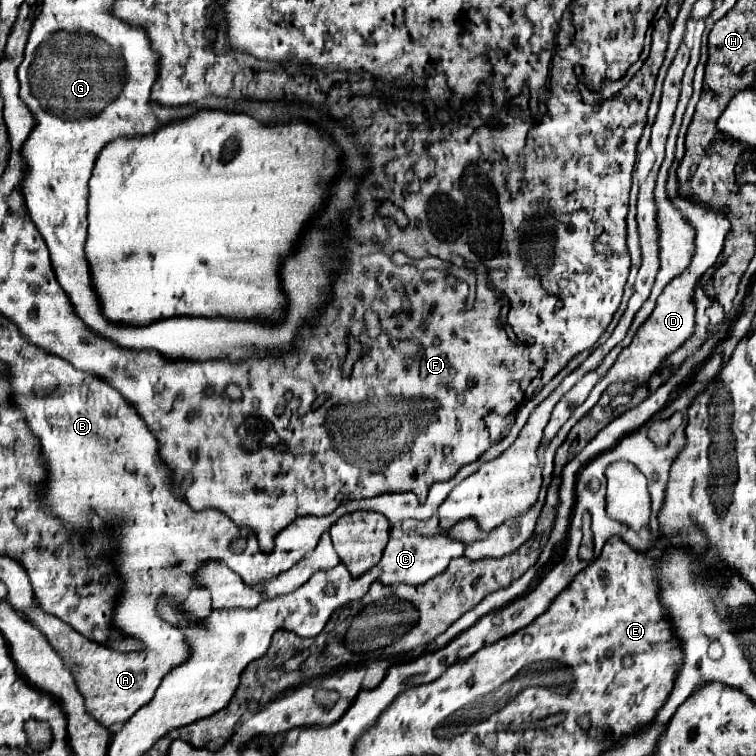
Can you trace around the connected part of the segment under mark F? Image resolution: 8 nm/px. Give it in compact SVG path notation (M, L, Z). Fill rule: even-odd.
M673 5L667 6L666 9L666 27L664 27L664 31L654 31L652 33L652 51L650 51L650 57L646 59L646 63L642 65L642 69L632 77L632 81L618 93L618 95L614 95L612 99L608 99L608 101L604 101L602 105L586 105L582 99L580 99L580 89L576 87L576 85L572 85L572 87L562 87L562 85L558 85L558 83L554 83L554 97L550 97L552 95L552 87L550 87L550 93L548 93L548 99L544 101L544 119L536 119L536 117L532 117L530 115L530 105L528 105L528 101L526 99L522 99L522 97L516 97L516 101L512 101L512 105L506 105L504 109L500 109L500 113L496 113L496 109L492 109L492 105L482 105L480 101L472 101L472 105L466 105L466 107L462 107L460 111L458 111L458 115L434 115L434 117L428 117L428 111L426 111L426 105L424 105L424 101L416 101L416 99L398 99L398 101L394 101L392 97L386 97L386 93L388 91L396 91L396 85L394 83L390 83L390 85L384 85L384 83L376 83L374 85L374 89L372 89L372 93L366 93L366 95L358 95L356 97L356 103L352 103L352 111L348 109L348 107L344 107L344 109L336 109L336 115L338 117L342 117L344 119L344 123L346 125L352 125L352 131L356 133L356 139L358 139L358 143L362 145L362 147L366 147L366 149L372 149L370 153L368 153L368 159L370 159L370 173L368 173L368 177L364 179L364 183L362 183L362 189L360 189L360 195L358 195L358 199L360 199L360 203L364 203L364 209L360 207L360 209L356 209L356 211L352 211L350 213L350 217L348 217L348 239L346 239L346 249L348 249L348 257L346 257L346 267L342 269L342 273L340 273L340 277L336 279L336 283L334 283L334 297L332 297L332 301L330 301L330 305L322 311L322 315L320 315L320 323L318 325L310 325L310 327L304 327L302 329L302 333L300 333L300 337L298 337L298 341L296 341L296 349L298 351L294 351L294 353L290 353L288 357L256 357L256 361L252 361L252 359L248 359L248 361L244 361L246 363L246 371L248 371L248 375L244 377L244 363L222 363L222 361L206 361L206 363L188 363L188 361L166 361L164 359L164 365L162 367L158 367L158 369L154 369L154 371L142 371L142 373L136 373L136 375L124 375L124 377L118 377L116 379L116 383L114 383L114 387L138 409L138 413L142 415L142 419L146 421L146 425L152 429L152 433L158 437L158 441L160 441L160 455L162 455L162 459L166 461L166 465L176 473L176 491L180 493L180 497L184 495L188 501L192 501L192 507L210 507L210 509L218 509L218 511L222 511L224 515L228 515L232 521L236 521L236 525L248 525L250 529L254 529L256 531L256 535L258 535L258 543L260 543L260 549L274 549L274 537L284 529L284 527L288 527L296 517L304 517L304 515L330 515L340 503L344 503L344 501L348 501L348 499L362 499L362 497L374 497L374 495L382 495L382 493L404 493L404 491L412 491L412 493L416 493L418 495L418 499L420 501L424 501L426 499L426 495L428 495L428 491L430 491L430 487L432 487L432 483L438 483L438 481L448 481L448 479L452 479L454 475L456 475L456 471L462 467L462 465L466 465L466 463L472 463L472 461L476 461L490 445L492 445L492 441L490 441L490 431L488 431L488 427L486 427L486 415L490 415L490 413L496 413L496 415L502 415L504 419L508 419L508 417L514 417L516 415L516 411L526 403L526 399L528 399L528 391L530 391L530 385L532 385L532 381L540 375L544 375L546 377L546 371L550 371L550 369L554 369L552 371L552 377L560 371L560 369L564 369L566 367L566 363L574 357L574 355L578 355L578 353L582 353L584 349L588 349L588 347L592 347L596 341L598 341L598 337L606 331L606 327L608 327L608 323L612 321L612 315L616 313L616 309L618 309L618 305L620 305L620 301L622 301L622 291L624 291L624 283L626 283L626 277L628 277L628 271L630 271L630 253L626 251L626 215L628 215L628 193L630 193L630 185L632 185L632 171L634 171L634 161L636 161L636 145L638 145L638 141L640 141L640 137L642 137L642 131L644 131L644 127L646 127L646 123L648 123L648 105L650 105L650 97L652 97L652 93L654 93L654 83L656 83L656 77L658 77L658 71L660 71L660 67L662 67L662 61L664 61L664 53L666 53L666 47L668 47L668 35L670 35L670 27L672 27L672 23L674 23L674 19L676 19L676 13L673 13ZM456 119L458 119L458 123L460 123L460 135L456 135L454 137L454 125L456 125ZM416 159L442 159L442 163L432 163L430 165L430 173L428 175L434 175L434 173L440 173L440 175L434 175L434 177L428 177L426 173L424 173L424 165L416 165ZM374 181L388 181L388 187L384 187L386 191L390 189L390 203L394 205L394 207L398 207L398 209L402 209L406 215L408 215L408 225L406 227L400 227L394 219L390 219L390 217L384 217L382 213L380 213L380 207L382 207L382 201L384 201L384 197L382 195L378 195L376 193L376 189L374 189ZM396 251L404 251L406 255L412 255L412 259L422 259L422 255L424 253L430 253L430 255L434 255L434 257L438 257L438 259L442 259L442 261L450 261L450 263L454 263L456 267L460 267L460 265L464 265L464 263L480 263L480 267L478 267L478 279L482 281L482 283L486 283L488 285L488 289L490 291L478 291L478 295L476 295L476 301L474 301L474 309L476 309L476 313L456 313L456 309L452 309L452 319L448 321L448 315L444 315L444 307L442 307L442 303L440 303L440 307L438 307L438 301L434 303L434 297L418 297L420 295L420 289L418 289L418 281L416 283L400 283L400 267L396 267L394 263L392 263L392 255L396 253ZM380 277L386 277L384 281L390 281L390 283L386 283L384 285L384 289L380 289ZM502 295L506 295L508 297L508 301L510 301L510 311L508 311L508 323L510 323L510 327L514 329L514 333L516 333L516 337L518 337L518 343L514 343L514 341L510 341L508 339L508 335L506 335L506 331L504 331L504 327L502 327L502 321L500 321L500 309L502 309L502 301L500 301L500 297ZM400 303L424 303L428 309L432 309L432 313L436 315L436 311L440 309L442 311L442 315L438 315L438 317L434 317L432 315L432 327L428 325L430 323L430 319L420 319L420 323L426 323L426 327L420 327L420 329L416 329L416 333L418 335L414 335L412 337L412 341L408 343L408 341L404 341L404 347L400 345L402 341L400 341ZM374 305L374 309L378 309L378 305L380 305L380 309L378 309L378 315L380 315L380 327L382 327L382 333L376 337L376 339L370 339L368 335L364 335L362 333L362 327L364 327L364 309L366 307L372 307ZM350 337L352 339L358 339L364 347L366 347L366 355L356 363L356 367L352 369L352 373L350 373L350 377L344 377L342 375L342 365L344 365L344 361L346 361L346 357L348 357L348 351L350 351ZM230 383L236 383L236 385L242 385L244 389L242 389L242 395L238 397L238 399L232 399L230 397L230 407L228 407L228 411L222 411L222 431L204 431L204 433L200 433L200 437L212 437L212 441L210 441L210 449L208 449L208 445L200 451L200 481L198 481L198 471L196 471L196 435L194 435L194 419L196 419L196 401L202 401L202 395L204 395L204 389L226 389ZM246 415L256 415L256 417L260 417L264 423L268 423L270 425L270 429L274 429L276 433L278 433L278 437L280 437L280 441L278 441L278 445L274 445L274 447L260 447L260 449L256 449L256 451L248 451L244 445L242 445L242 441L240 441L240 437L238 437L238 425L242 425L244 423L244 419L246 419Z

